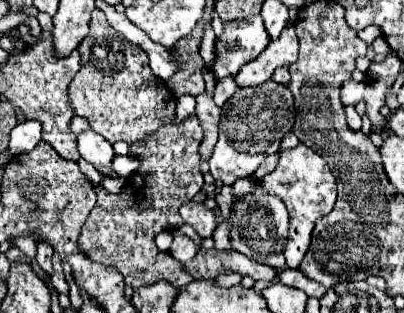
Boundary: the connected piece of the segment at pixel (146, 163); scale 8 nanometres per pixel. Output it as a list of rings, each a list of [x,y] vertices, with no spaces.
[[[196,116],[182,124],[164,124],[156,134],[132,146],[130,154],[140,156],[142,166],[126,180],[120,194],[110,194],[102,186],[96,186],[98,202],[82,228],[78,248],[92,262],[112,262],[112,268],[124,276],[124,284],[130,284],[134,290],[160,280],[178,288],[192,282],[182,262],[172,258],[170,252],[156,248],[154,236],[162,230],[174,230],[184,222],[178,208],[192,200],[204,184],[198,152],[202,136]]]

